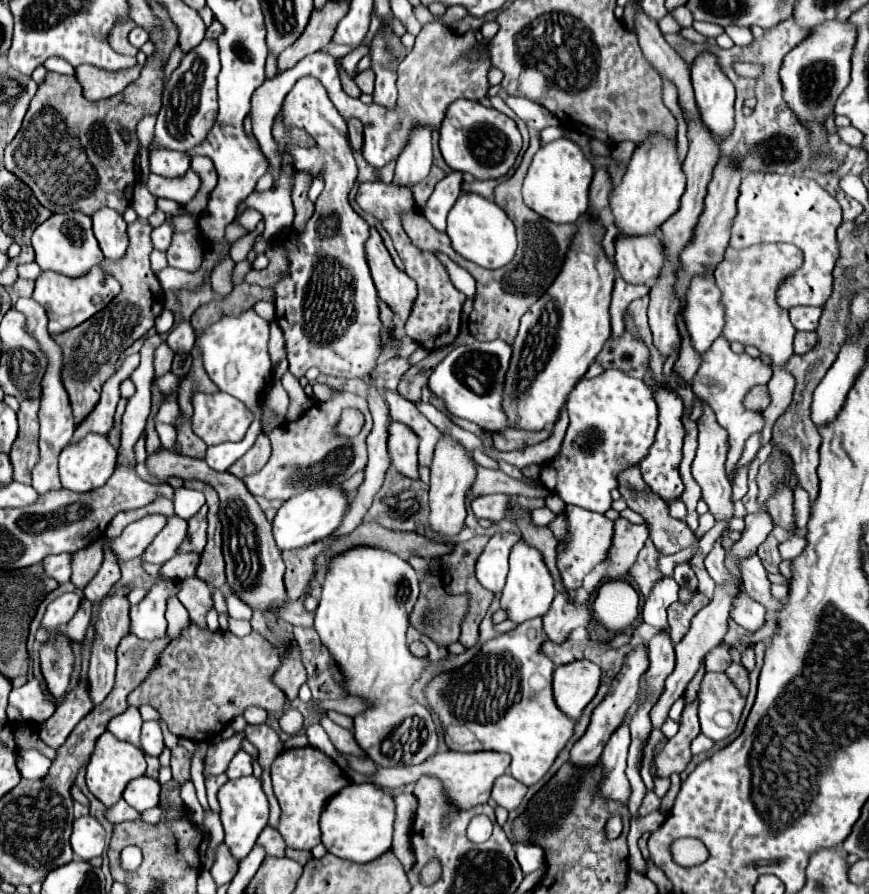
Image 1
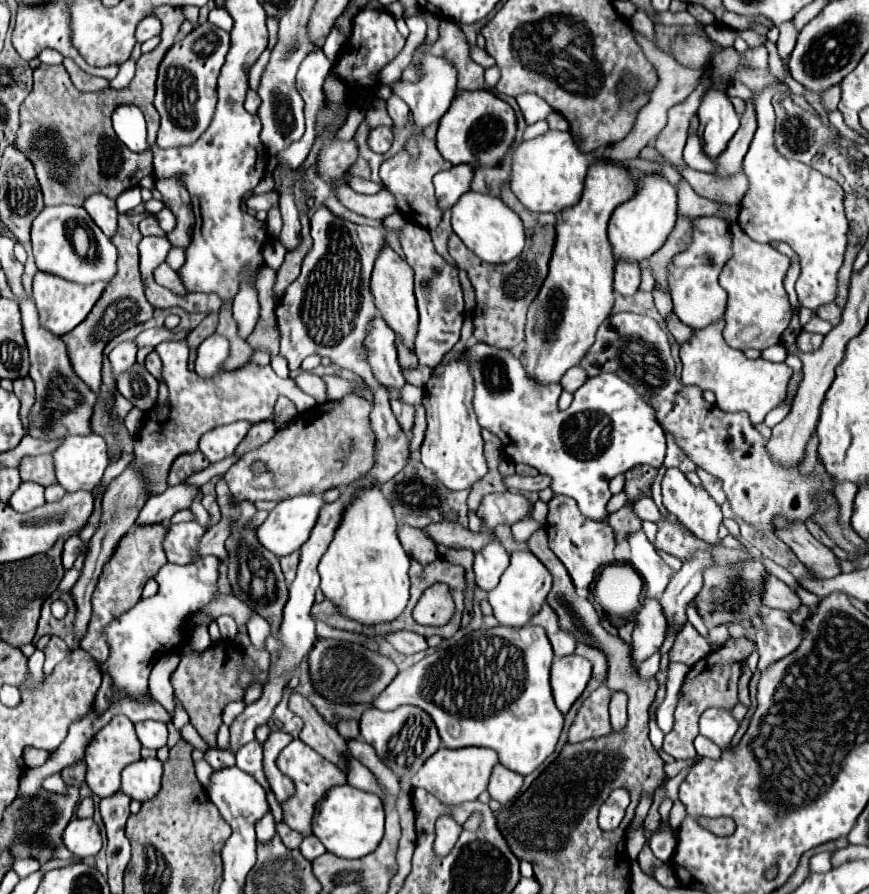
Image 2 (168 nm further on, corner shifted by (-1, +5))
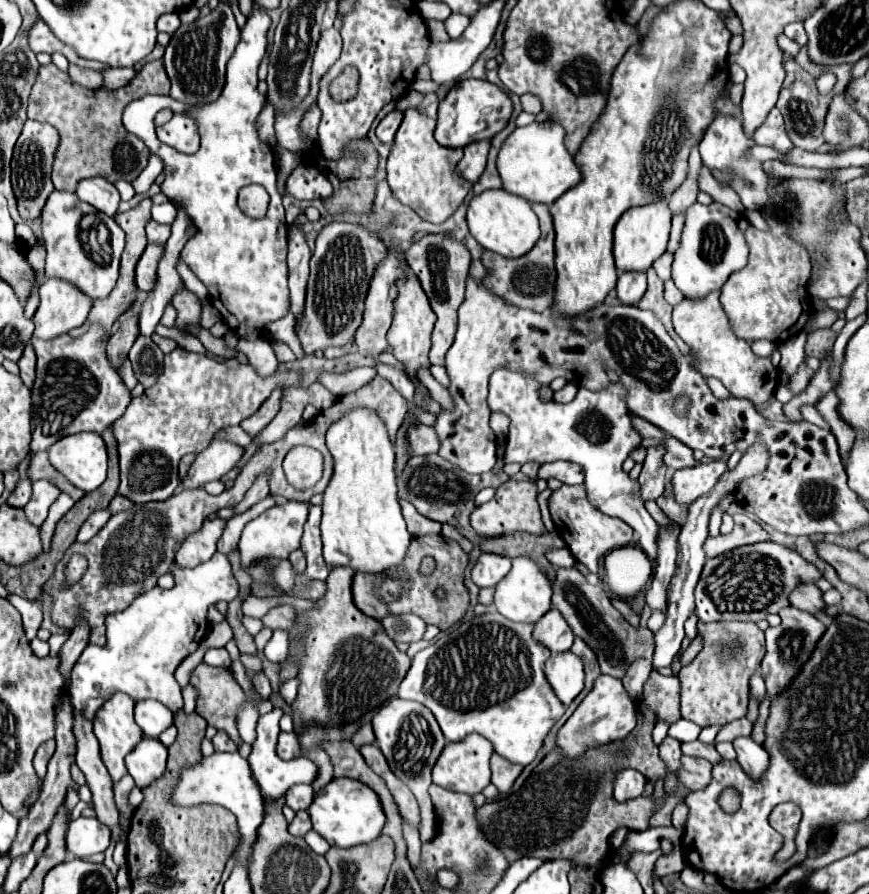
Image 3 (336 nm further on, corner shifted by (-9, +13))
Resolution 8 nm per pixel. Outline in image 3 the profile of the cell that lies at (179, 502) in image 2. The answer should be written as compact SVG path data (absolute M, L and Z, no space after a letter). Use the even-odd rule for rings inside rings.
M211 441L211 445L197 455L189 473L181 479L181 489L197 489L209 481L221 479L235 467L241 455L243 449L239 445L231 445L227 441Z

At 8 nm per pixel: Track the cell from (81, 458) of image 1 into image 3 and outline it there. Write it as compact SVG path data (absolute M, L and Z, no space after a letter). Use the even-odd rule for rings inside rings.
M97 433L67 435L49 447L51 465L85 493L97 489L107 475L107 449Z

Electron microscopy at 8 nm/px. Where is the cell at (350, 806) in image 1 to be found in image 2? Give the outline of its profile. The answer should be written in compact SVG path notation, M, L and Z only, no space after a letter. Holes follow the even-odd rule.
M349 783L329 789L325 797L315 805L315 815L311 819L313 835L325 845L325 849L343 859L361 859L369 855L383 839L385 811L379 797L351 787Z

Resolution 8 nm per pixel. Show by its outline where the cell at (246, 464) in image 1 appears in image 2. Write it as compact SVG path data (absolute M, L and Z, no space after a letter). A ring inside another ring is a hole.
M273 421L253 423L251 429L249 429L249 433L245 435L245 439L239 443L237 453L243 455L243 453L247 453L247 451L253 451L253 449L257 449L257 445L267 443L273 435L275 435L275 425L273 425Z

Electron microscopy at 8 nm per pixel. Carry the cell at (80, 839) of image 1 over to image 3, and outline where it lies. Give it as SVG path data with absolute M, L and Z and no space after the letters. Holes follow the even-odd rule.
M77 817L69 821L65 843L71 855L85 857L101 853L109 847L109 841L111 841L109 827L97 821L95 817Z

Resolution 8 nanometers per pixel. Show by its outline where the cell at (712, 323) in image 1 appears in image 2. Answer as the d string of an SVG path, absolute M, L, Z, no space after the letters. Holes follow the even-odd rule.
M695 217L691 243L687 245L685 251L677 253L667 267L667 281L669 281L671 299L673 299L673 311L691 329L701 329L701 327L713 323L715 319L723 317L727 293L717 283L717 277L719 277L723 265L733 257L731 239L733 237L729 231L729 223L725 219Z

